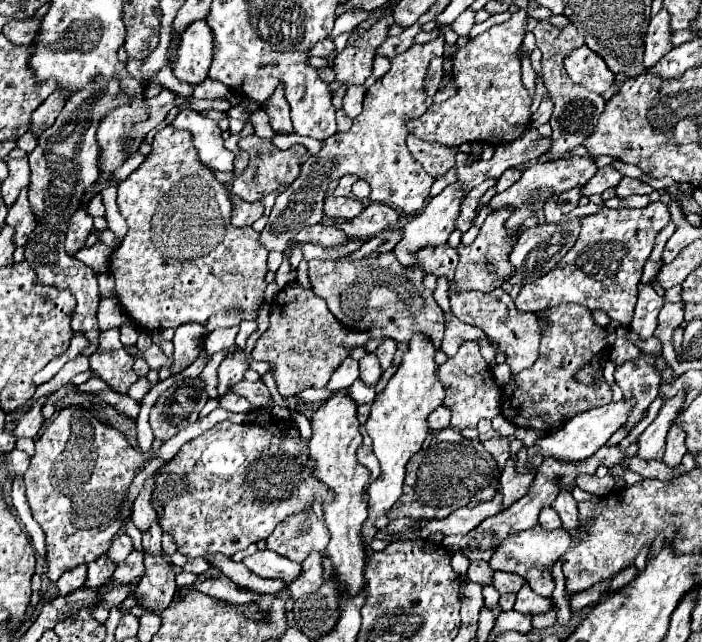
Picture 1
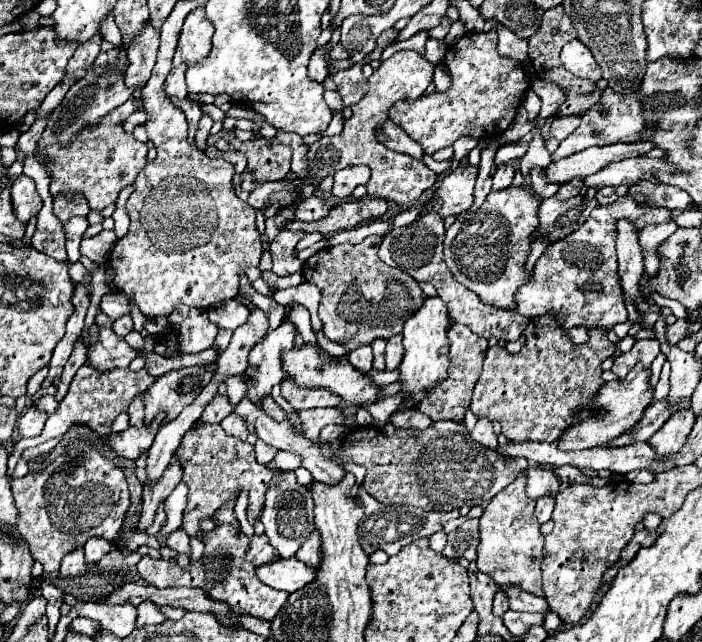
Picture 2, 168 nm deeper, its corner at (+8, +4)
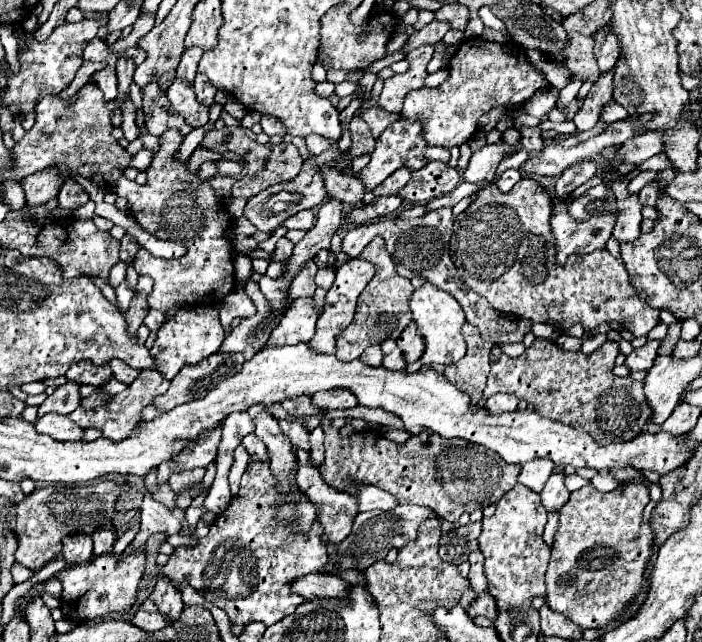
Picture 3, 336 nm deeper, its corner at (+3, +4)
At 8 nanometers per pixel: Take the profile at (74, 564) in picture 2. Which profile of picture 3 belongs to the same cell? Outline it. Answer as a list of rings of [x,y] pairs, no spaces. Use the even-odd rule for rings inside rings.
[[[67,536],[63,540],[63,558],[67,560],[69,566],[81,564],[81,562],[89,562],[89,558],[93,558],[93,544],[91,544],[91,536]]]

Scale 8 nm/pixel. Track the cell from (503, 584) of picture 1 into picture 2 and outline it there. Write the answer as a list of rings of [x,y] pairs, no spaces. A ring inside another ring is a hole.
[[[506,590],[508,598],[510,598],[510,608],[518,610],[518,612],[538,612],[538,614],[546,614],[548,612],[548,604],[544,598],[532,596],[532,594],[524,594],[524,590]]]

